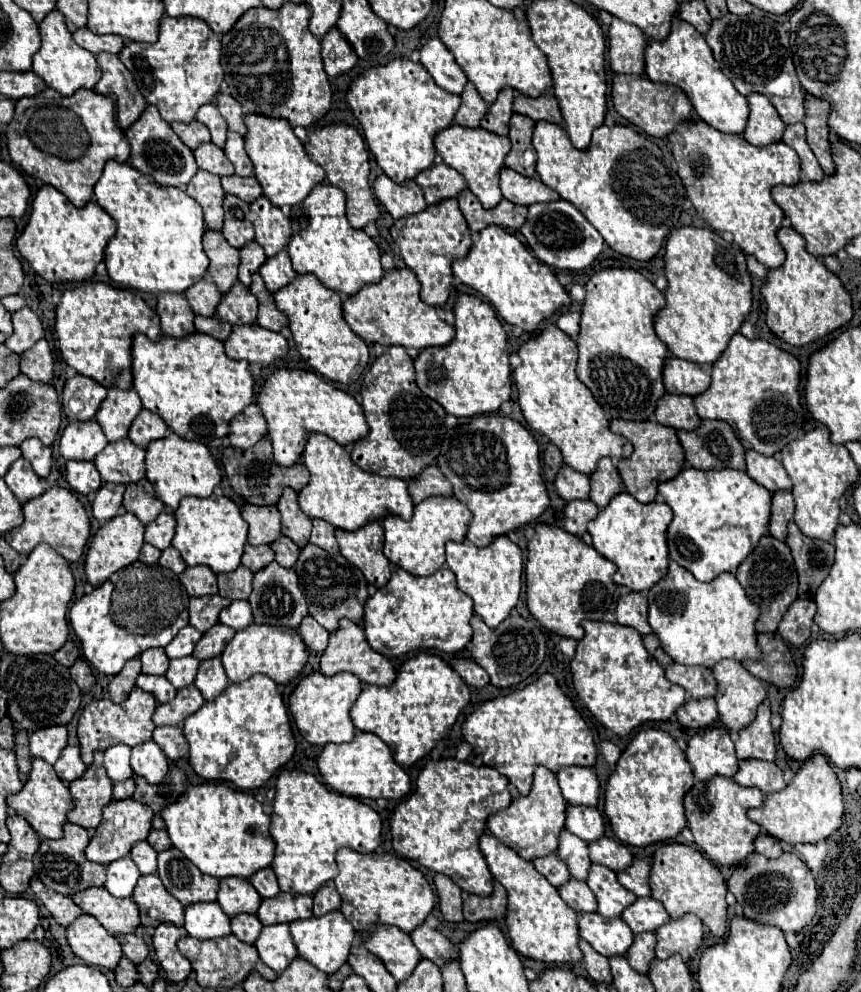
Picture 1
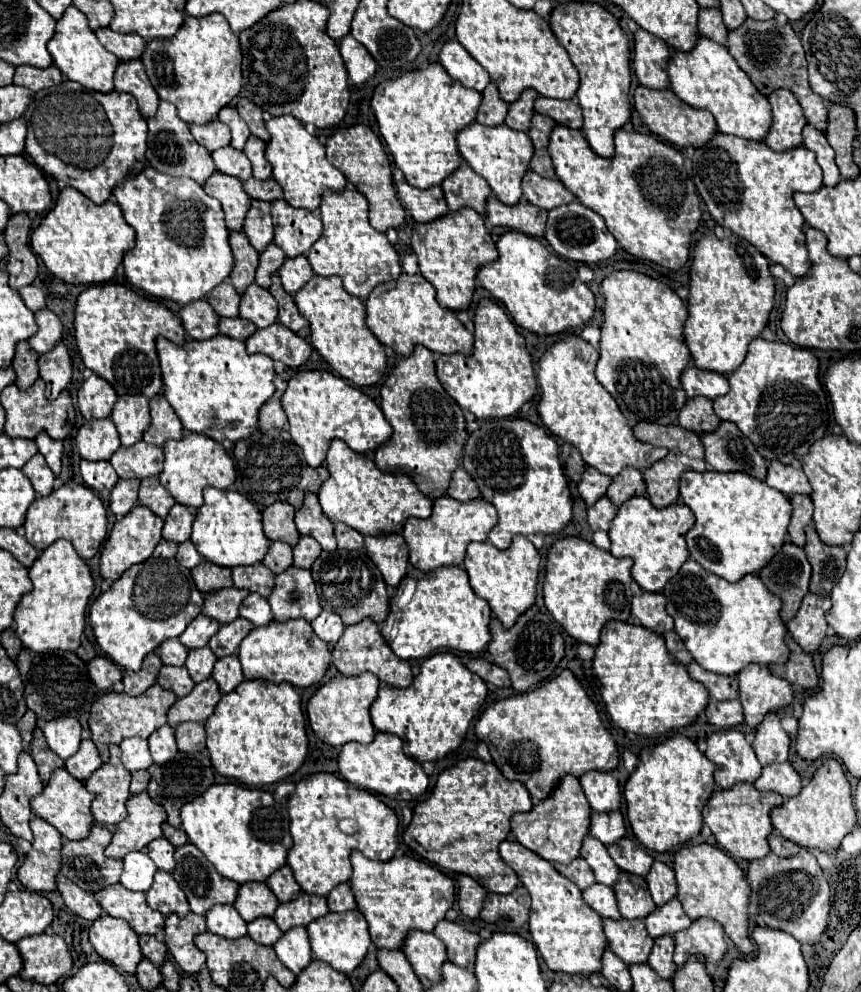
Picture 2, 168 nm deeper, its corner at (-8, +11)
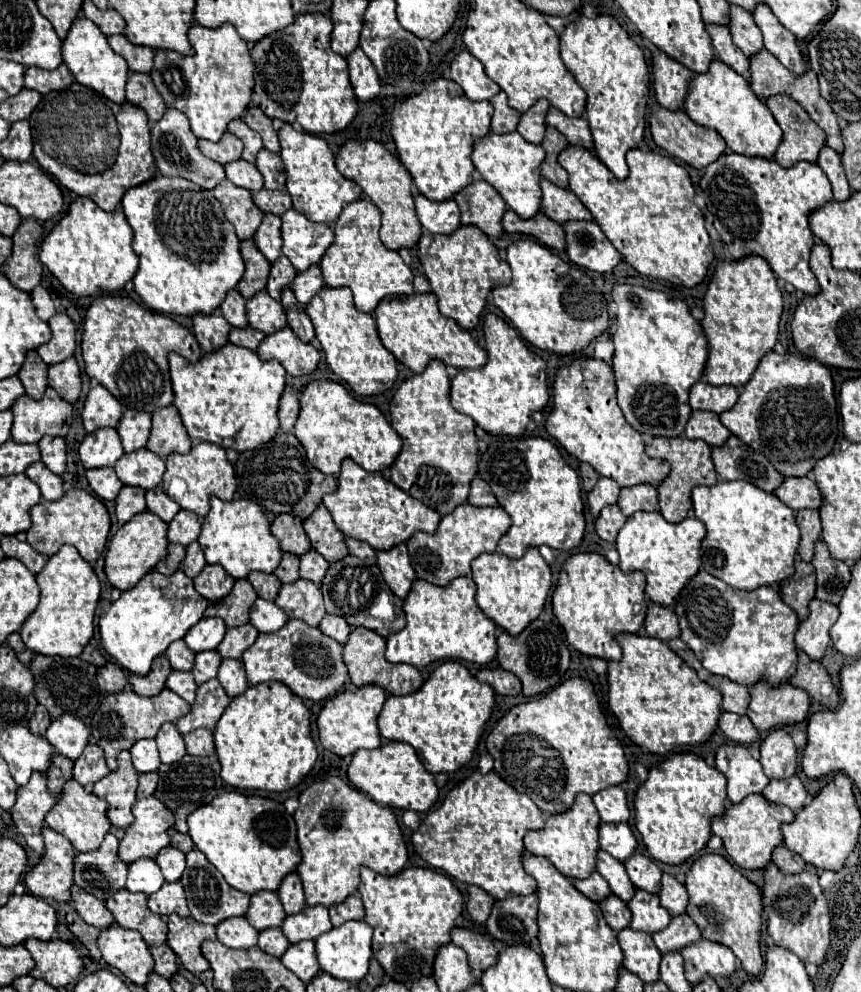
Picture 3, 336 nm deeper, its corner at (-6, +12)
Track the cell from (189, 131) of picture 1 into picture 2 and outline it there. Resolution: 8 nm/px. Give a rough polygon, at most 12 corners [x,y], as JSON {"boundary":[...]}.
{"boundary":[[213,120],[191,124],[191,134],[209,152],[231,144],[229,128]]}

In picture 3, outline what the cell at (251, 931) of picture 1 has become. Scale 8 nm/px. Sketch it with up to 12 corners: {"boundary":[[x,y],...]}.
{"boundary":[[279,927],[259,931],[257,945],[275,957],[289,947]]}

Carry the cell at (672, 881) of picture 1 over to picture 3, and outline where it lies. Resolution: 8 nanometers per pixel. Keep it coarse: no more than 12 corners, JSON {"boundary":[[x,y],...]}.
{"boundary":[[723,855],[693,861],[687,915],[763,969],[761,893]]}

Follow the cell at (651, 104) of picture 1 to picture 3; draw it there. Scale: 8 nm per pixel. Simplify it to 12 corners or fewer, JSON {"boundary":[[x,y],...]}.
{"boundary":[[657,107],[653,141],[699,171],[727,149],[685,111]]}

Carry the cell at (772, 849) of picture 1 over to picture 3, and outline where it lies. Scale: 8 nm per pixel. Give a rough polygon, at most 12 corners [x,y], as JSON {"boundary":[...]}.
{"boundary":[[783,845],[773,849],[773,863],[785,873],[803,871],[805,861]]}

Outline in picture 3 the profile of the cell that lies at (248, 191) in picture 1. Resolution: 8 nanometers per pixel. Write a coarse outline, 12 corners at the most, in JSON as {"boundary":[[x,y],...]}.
{"boundary":[[251,191],[253,203],[265,213],[283,215],[291,207],[287,191]]}

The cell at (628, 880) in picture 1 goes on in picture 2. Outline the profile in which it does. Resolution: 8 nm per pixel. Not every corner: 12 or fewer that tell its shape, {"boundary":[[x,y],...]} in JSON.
{"boundary":[[655,862],[645,880],[657,906],[677,898],[677,880]]}

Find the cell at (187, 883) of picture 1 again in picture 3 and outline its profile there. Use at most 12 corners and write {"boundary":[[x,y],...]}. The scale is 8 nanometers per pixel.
{"boundary":[[199,849],[179,881],[191,917],[217,925],[245,915],[249,895],[233,889]]}

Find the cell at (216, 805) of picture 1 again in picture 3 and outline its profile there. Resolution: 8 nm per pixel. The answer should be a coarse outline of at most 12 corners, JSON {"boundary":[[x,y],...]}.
{"boundary":[[261,795],[193,811],[195,847],[249,895],[301,861],[293,817]]}

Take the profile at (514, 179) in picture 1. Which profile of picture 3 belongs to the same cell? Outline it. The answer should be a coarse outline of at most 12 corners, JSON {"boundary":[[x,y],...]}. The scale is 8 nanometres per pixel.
{"boundary":[[541,179],[541,211],[557,223],[591,219],[569,189]]}

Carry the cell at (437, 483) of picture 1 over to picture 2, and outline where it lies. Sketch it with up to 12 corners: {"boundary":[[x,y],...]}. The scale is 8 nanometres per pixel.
{"boundary":[[463,468],[453,472],[449,496],[463,502],[483,498]]}

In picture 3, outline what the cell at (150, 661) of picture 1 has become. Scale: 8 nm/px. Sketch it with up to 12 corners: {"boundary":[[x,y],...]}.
{"boundary":[[183,639],[165,655],[173,669],[191,671],[195,653]]}

